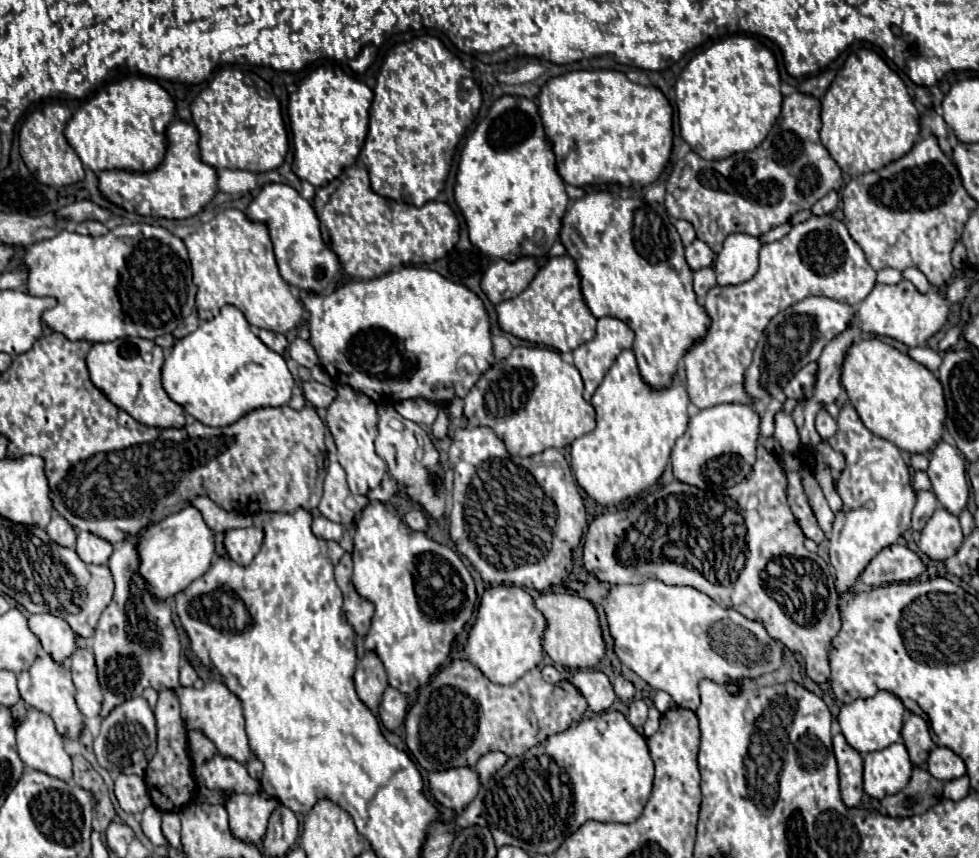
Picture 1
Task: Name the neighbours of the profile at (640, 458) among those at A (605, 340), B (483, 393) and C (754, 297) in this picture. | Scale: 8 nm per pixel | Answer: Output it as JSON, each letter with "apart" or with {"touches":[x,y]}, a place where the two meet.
{"A":{"touches":[607,371]},"B":{"touches":[588,431]},"C":{"touches":[687,388]}}

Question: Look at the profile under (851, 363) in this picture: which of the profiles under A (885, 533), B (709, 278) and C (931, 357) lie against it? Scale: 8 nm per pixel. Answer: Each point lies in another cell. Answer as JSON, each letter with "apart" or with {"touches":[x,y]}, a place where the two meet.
{"A":{"touches":[869,429]},"B":"apart","C":{"touches":[919,362]}}

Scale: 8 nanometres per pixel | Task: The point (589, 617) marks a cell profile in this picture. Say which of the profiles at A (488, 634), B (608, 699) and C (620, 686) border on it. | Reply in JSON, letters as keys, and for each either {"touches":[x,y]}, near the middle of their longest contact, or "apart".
{"A":{"touches":[544,622]},"B":{"touches":[585,668]},"C":"apart"}

